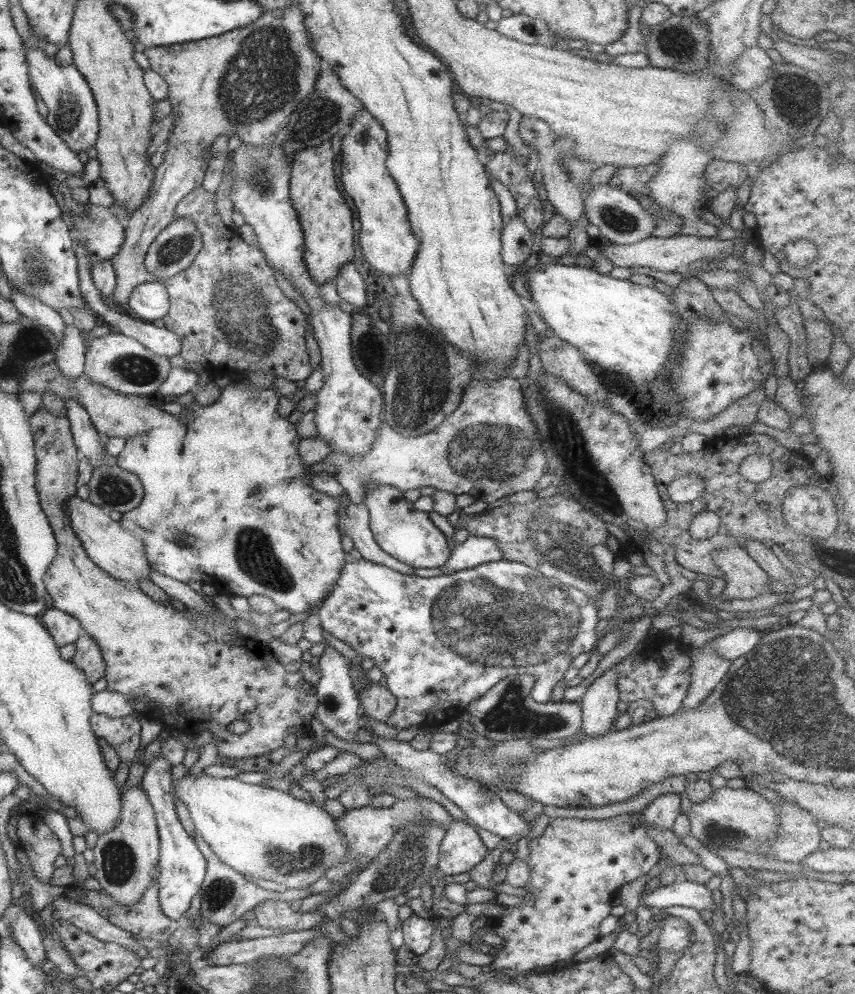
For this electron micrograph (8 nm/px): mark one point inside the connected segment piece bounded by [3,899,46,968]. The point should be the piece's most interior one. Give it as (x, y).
(24, 926)

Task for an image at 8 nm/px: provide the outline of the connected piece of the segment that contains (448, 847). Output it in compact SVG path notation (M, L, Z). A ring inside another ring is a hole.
M452 820L439 846L438 871L444 876L466 873L480 864L487 852L487 846L472 825Z

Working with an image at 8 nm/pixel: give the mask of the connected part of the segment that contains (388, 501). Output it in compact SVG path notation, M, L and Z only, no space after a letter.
M373 482L367 486L363 504L369 510L369 527L374 539L384 552L414 568L438 568L448 562L452 547L446 536L432 524L428 513L418 510L404 497L404 492Z

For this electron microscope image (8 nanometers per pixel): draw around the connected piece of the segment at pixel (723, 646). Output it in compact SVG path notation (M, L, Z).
M738 627L732 632L716 637L714 641L708 641L706 646L712 647L718 656L734 661L748 654L759 643L762 635L762 632L753 627Z

